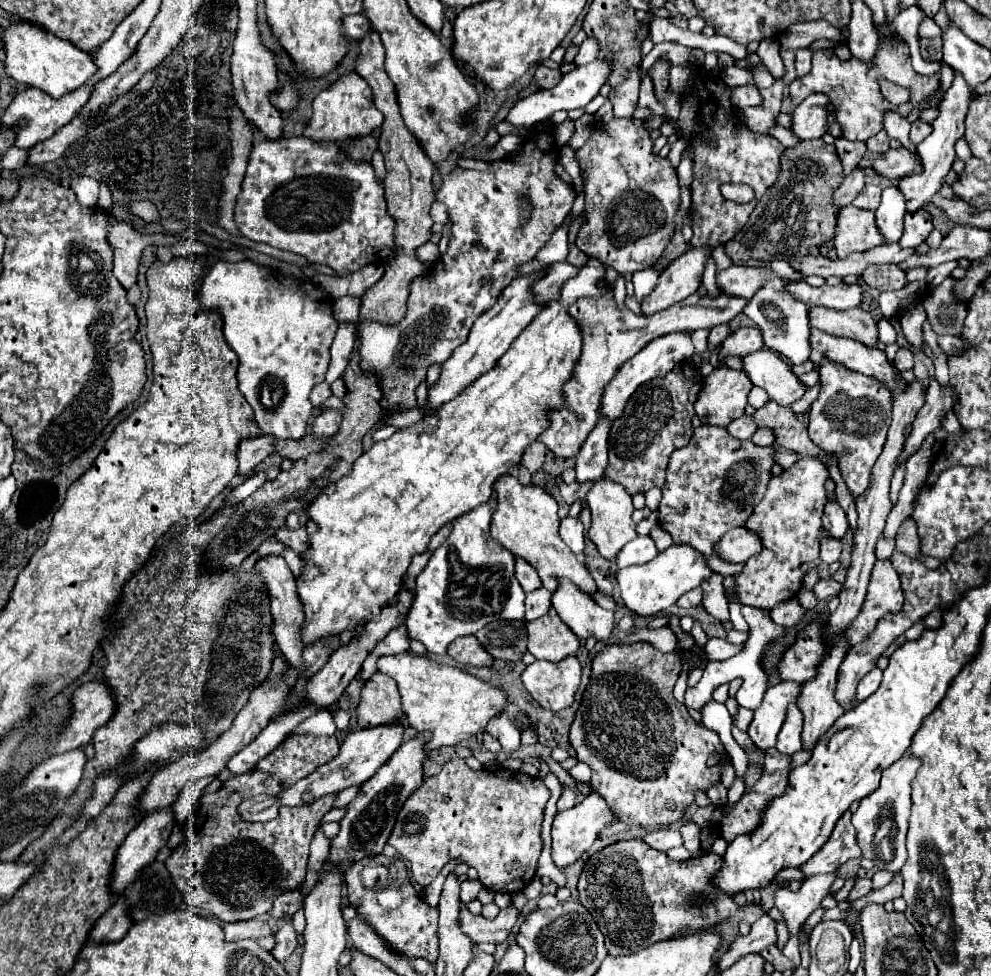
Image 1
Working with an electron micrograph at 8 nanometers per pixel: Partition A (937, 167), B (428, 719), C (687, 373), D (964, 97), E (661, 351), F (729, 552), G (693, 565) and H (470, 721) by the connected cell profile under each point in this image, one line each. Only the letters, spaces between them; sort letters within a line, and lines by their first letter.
A D
B H
C
E
F
G

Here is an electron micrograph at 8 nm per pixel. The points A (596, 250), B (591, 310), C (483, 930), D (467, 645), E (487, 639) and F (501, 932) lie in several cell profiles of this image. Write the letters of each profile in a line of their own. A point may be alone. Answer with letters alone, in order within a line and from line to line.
A
B
C F
D
E

